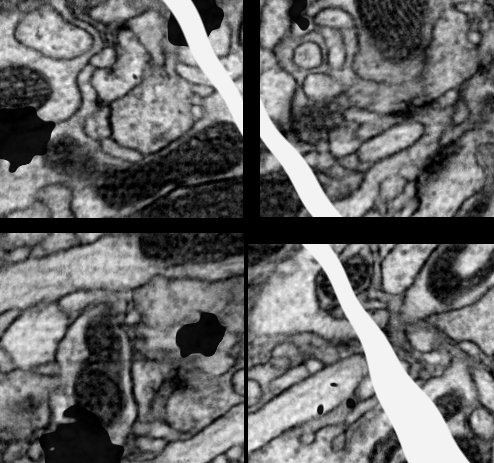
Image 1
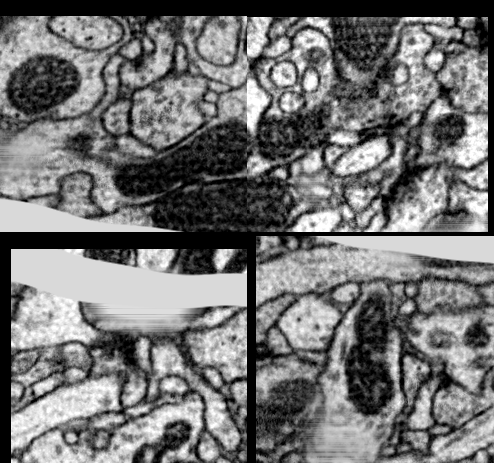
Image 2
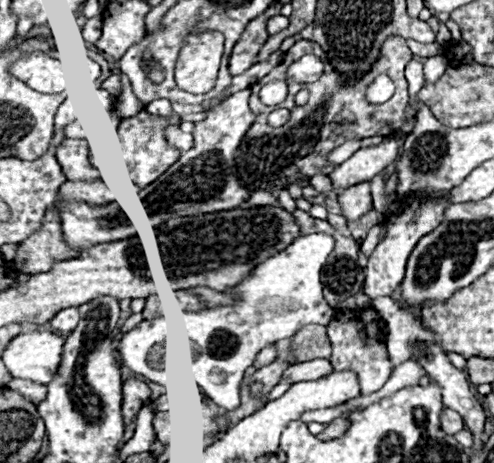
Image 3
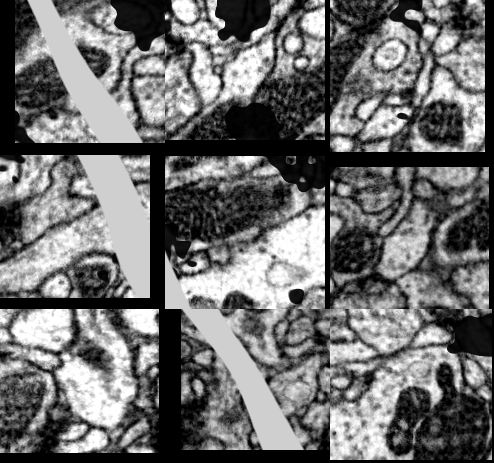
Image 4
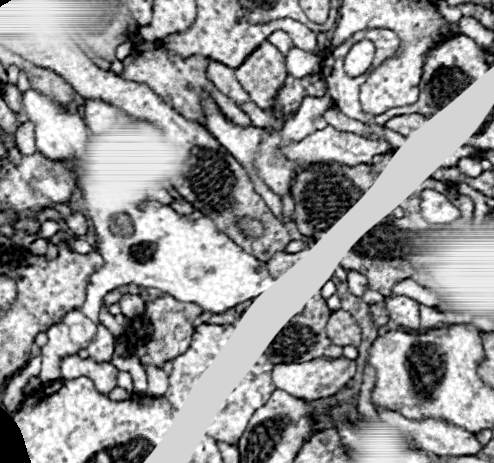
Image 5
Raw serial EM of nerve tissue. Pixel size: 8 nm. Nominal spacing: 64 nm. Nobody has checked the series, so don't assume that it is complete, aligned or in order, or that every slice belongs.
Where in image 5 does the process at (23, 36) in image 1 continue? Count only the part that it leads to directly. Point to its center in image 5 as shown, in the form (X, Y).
(313, 0)

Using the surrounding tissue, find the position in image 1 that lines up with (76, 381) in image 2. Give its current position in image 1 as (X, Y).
(312, 375)

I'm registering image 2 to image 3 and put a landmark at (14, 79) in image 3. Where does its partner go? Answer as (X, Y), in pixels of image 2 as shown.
(62, 37)

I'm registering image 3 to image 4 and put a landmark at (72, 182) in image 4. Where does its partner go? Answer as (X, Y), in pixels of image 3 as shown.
(67, 220)

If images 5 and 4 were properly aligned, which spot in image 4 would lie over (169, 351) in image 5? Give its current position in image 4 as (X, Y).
(341, 329)

